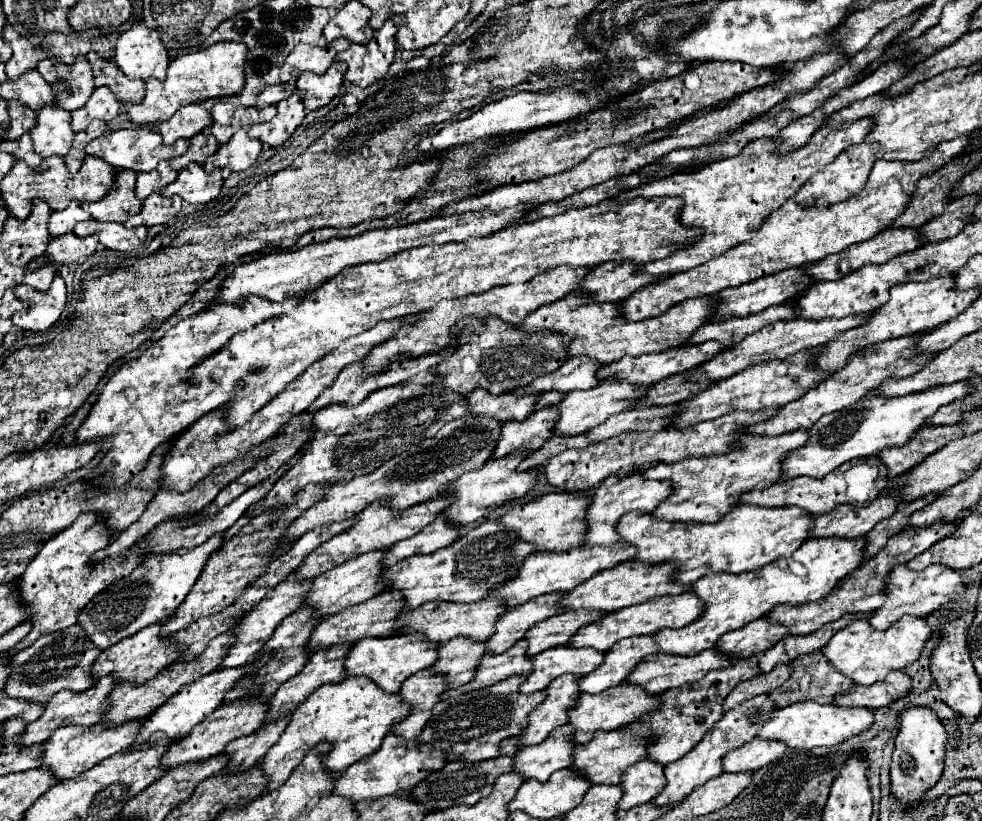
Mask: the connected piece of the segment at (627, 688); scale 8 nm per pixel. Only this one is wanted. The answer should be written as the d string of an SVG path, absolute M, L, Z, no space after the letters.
M620 684L612 690L604 690L604 694L582 694L578 704L568 714L570 724L576 726L574 742L576 744L586 744L594 738L594 734L598 730L618 730L622 726L638 722L644 714L648 714L652 710L658 710L658 708L660 708L660 696L648 694L638 684Z

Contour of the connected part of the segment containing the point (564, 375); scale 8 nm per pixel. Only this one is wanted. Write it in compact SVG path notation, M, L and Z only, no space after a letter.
M576 356L570 358L562 368L558 368L556 372L544 374L540 378L536 378L530 386L518 388L516 394L538 394L538 392L550 392L550 390L558 390L558 392L568 392L568 390L588 390L594 388L596 384L600 384L596 372L602 364L598 360L586 358L586 356Z

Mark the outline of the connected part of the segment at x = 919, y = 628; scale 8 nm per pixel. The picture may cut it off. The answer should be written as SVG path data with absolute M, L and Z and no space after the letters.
M908 616L896 622L888 630L876 630L866 620L856 620L848 624L844 630L836 632L836 636L828 642L824 648L824 656L848 678L852 678L856 684L876 684L884 682L888 672L892 670L904 670L912 662L916 662L926 646L926 642L932 638L934 630L926 624L926 620Z

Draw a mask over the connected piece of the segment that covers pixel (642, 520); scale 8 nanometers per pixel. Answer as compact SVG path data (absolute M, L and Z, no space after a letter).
M740 504L736 506L736 510L732 510L732 514L726 514L720 522L714 524L680 524L658 520L654 518L654 514L646 512L630 512L620 518L616 530L624 534L624 540L628 544L638 548L638 554L634 558L636 562L676 562L680 566L676 582L692 584L704 574L742 574L762 568L778 558L790 558L792 552L798 550L798 546L810 538L812 526L812 514L796 506L764 508Z

